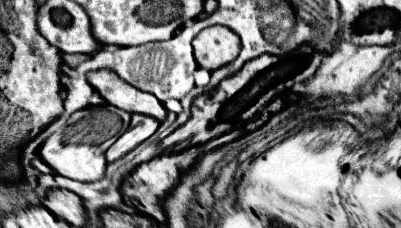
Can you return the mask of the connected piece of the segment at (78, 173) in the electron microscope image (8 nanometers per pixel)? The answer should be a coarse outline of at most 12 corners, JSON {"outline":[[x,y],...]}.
{"outline":[[90,106],[40,146],[42,160],[78,182],[104,176],[108,146],[130,114]]}

